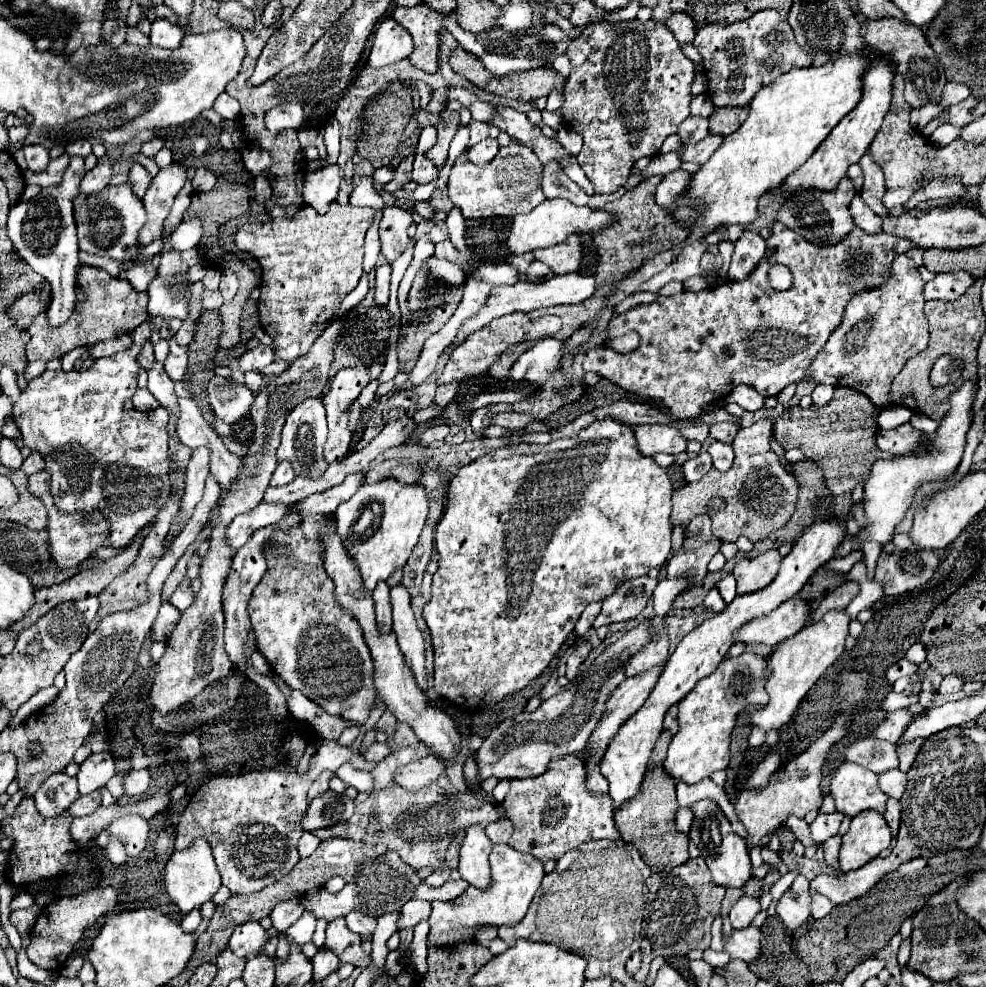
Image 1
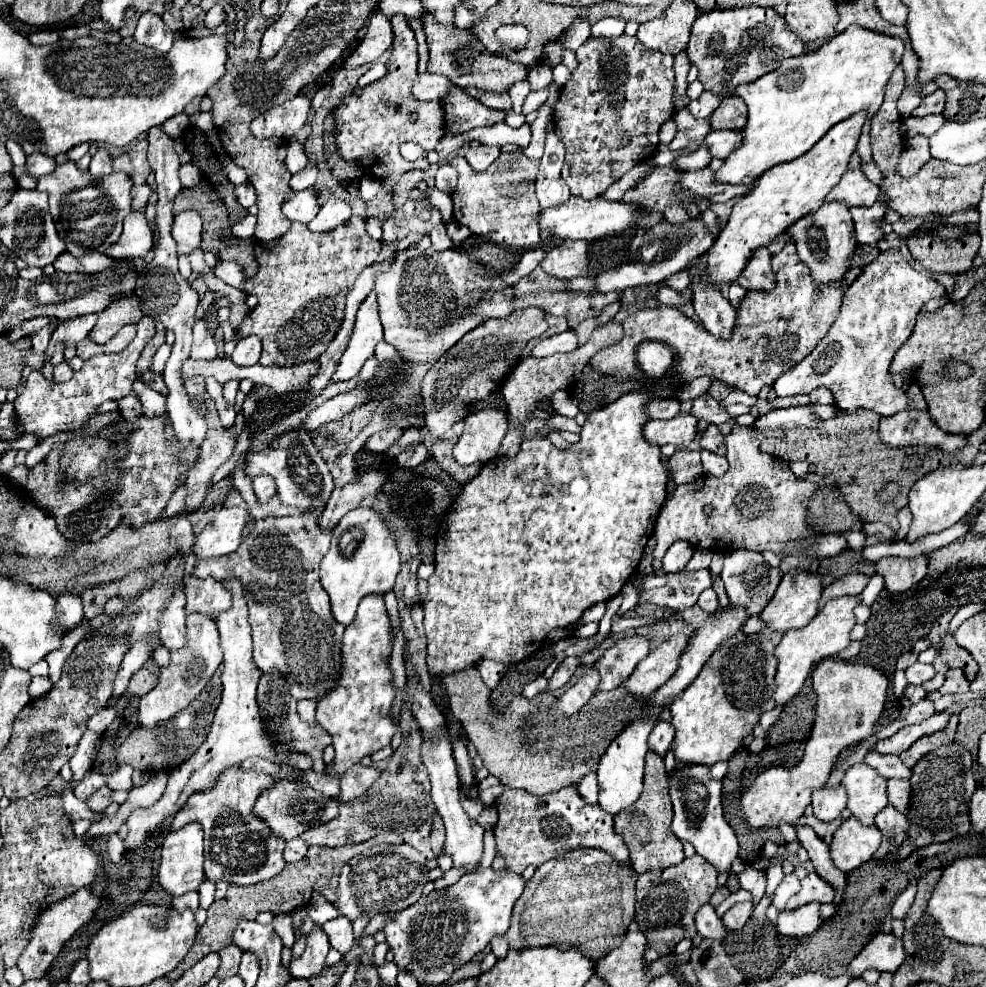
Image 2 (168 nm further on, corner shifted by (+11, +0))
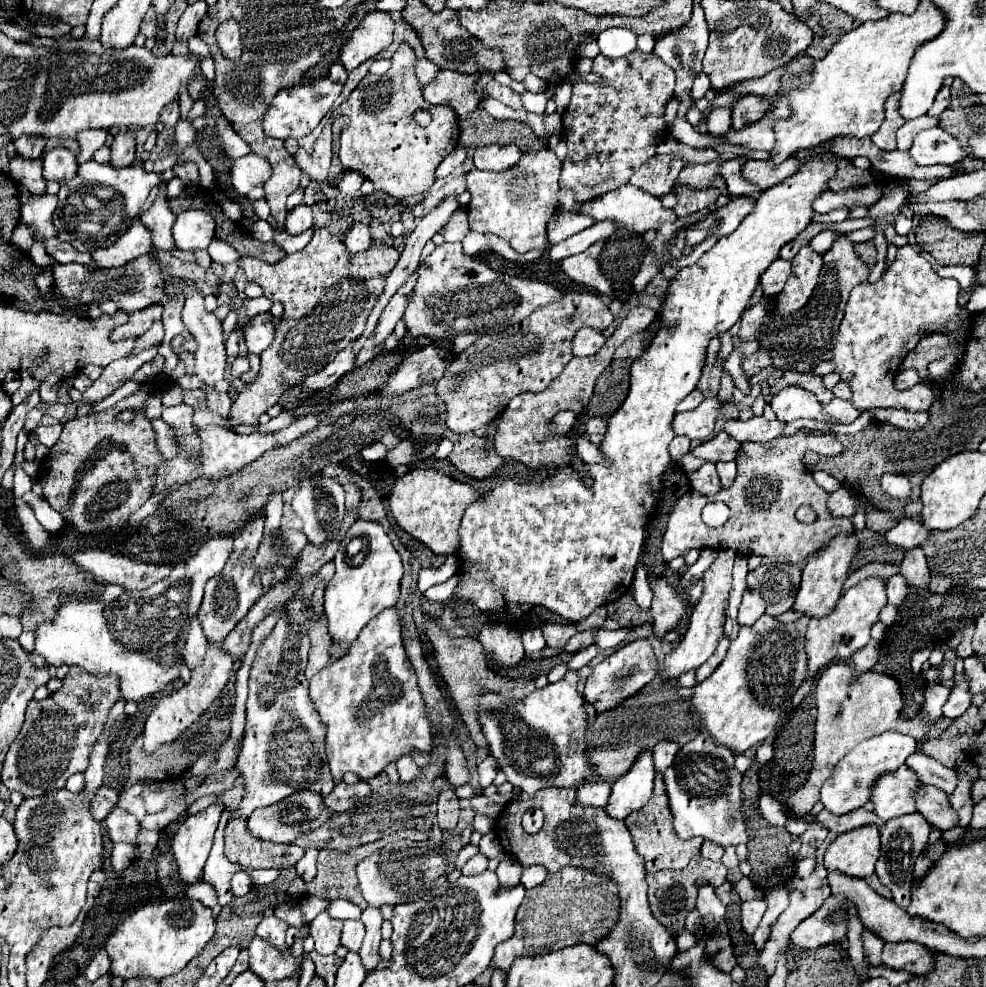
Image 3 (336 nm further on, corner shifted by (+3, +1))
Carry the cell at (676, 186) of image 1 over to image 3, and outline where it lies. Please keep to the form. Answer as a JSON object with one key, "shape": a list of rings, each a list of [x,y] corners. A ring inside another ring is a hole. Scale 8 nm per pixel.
{"shape":[[[790,157],[780,165],[774,165],[770,161],[752,161],[750,159],[750,161],[744,163],[740,175],[746,177],[752,185],[756,185],[760,189],[768,189],[768,187],[774,187],[780,181],[784,181],[788,175],[796,173],[798,165],[800,163],[798,163],[796,157]]]}

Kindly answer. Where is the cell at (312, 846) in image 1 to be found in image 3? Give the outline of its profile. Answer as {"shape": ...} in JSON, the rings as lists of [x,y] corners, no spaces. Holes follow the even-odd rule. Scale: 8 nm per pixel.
{"shape":[[[306,847],[304,857],[296,863],[296,869],[298,869],[298,873],[304,881],[314,879],[314,875],[316,875],[316,857],[318,857],[318,849]]]}

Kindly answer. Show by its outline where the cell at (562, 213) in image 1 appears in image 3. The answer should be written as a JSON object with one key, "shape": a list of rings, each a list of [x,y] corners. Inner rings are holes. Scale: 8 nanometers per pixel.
{"shape":[[[624,185],[616,191],[610,191],[610,193],[604,193],[596,199],[590,199],[590,201],[584,201],[584,203],[578,203],[580,205],[580,213],[582,215],[588,215],[592,217],[594,221],[614,221],[618,229],[628,229],[628,231],[636,231],[636,233],[646,233],[650,229],[656,229],[660,227],[662,223],[666,221],[674,221],[676,219],[676,213],[672,209],[666,209],[662,205],[662,201],[650,193],[644,193],[632,185]]]}

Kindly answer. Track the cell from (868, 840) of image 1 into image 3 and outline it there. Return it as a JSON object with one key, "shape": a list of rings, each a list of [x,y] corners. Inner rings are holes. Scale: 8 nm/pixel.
{"shape":[[[868,825],[840,833],[826,849],[824,865],[830,871],[840,871],[852,877],[866,877],[874,873],[874,863],[880,857],[878,825]]]}

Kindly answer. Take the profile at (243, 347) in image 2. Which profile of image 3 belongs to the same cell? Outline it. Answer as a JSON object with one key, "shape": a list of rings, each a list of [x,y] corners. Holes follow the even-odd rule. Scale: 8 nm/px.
{"shape":[[[260,313],[248,321],[244,341],[246,341],[246,347],[250,353],[262,355],[262,351],[266,351],[266,347],[270,347],[272,337],[274,337],[274,325],[272,325],[270,313]]]}

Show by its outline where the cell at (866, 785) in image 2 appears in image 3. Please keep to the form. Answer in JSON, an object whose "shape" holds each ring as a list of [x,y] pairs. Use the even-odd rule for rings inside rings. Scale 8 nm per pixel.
{"shape":[[[904,765],[898,767],[898,771],[880,775],[874,787],[870,787],[870,801],[874,803],[874,813],[884,821],[914,813],[914,789],[918,785],[920,781],[914,771]]]}

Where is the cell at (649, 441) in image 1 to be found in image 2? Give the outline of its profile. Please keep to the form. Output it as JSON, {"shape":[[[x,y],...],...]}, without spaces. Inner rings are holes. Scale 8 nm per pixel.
{"shape":[[[678,414],[670,420],[650,420],[644,428],[644,434],[656,446],[674,444],[676,448],[686,450],[698,436],[696,428],[698,428],[698,418],[694,414]]]}

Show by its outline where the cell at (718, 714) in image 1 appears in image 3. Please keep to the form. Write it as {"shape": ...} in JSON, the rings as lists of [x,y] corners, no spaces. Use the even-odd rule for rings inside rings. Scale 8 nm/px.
{"shape":[[[762,615],[752,627],[740,627],[738,637],[730,641],[724,661],[716,671],[692,687],[692,707],[702,727],[724,747],[744,753],[760,745],[778,725],[784,703],[792,699],[806,675],[804,635],[794,623],[778,623]]]}

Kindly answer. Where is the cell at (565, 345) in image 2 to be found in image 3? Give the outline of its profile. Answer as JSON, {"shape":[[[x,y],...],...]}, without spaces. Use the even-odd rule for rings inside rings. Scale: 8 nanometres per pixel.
{"shape":[[[586,327],[574,335],[572,351],[574,351],[574,355],[594,355],[602,347],[604,341],[606,341],[606,337],[600,331]]]}

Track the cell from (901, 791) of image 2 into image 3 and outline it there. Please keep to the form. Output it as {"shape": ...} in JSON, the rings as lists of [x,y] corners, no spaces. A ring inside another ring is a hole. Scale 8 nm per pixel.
{"shape":[[[920,785],[916,789],[916,809],[918,809],[918,813],[924,815],[924,819],[932,827],[936,827],[940,831],[952,829],[958,821],[956,811],[950,807],[946,793],[932,785]]]}

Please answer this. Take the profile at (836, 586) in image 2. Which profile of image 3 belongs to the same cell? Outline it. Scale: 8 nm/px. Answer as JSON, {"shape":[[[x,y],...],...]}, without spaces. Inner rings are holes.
{"shape":[[[868,563],[868,565],[860,567],[858,571],[850,573],[850,577],[846,579],[846,583],[844,583],[842,589],[848,591],[850,587],[858,585],[860,581],[864,581],[864,579],[868,579],[868,577],[888,579],[888,577],[892,577],[892,575],[896,575],[896,573],[898,573],[898,565],[890,565],[890,563]]]}

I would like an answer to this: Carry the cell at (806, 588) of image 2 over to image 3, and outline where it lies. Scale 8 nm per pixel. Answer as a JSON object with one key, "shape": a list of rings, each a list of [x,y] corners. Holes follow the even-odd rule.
{"shape":[[[838,535],[826,547],[816,551],[810,557],[810,561],[806,563],[806,567],[802,569],[802,581],[800,581],[800,589],[798,589],[792,611],[798,611],[806,617],[826,617],[826,615],[830,615],[830,611],[836,607],[836,603],[842,595],[840,593],[842,583],[848,577],[848,569],[850,569],[850,563],[854,559],[856,549],[858,549],[858,543],[856,543],[854,535]]]}

